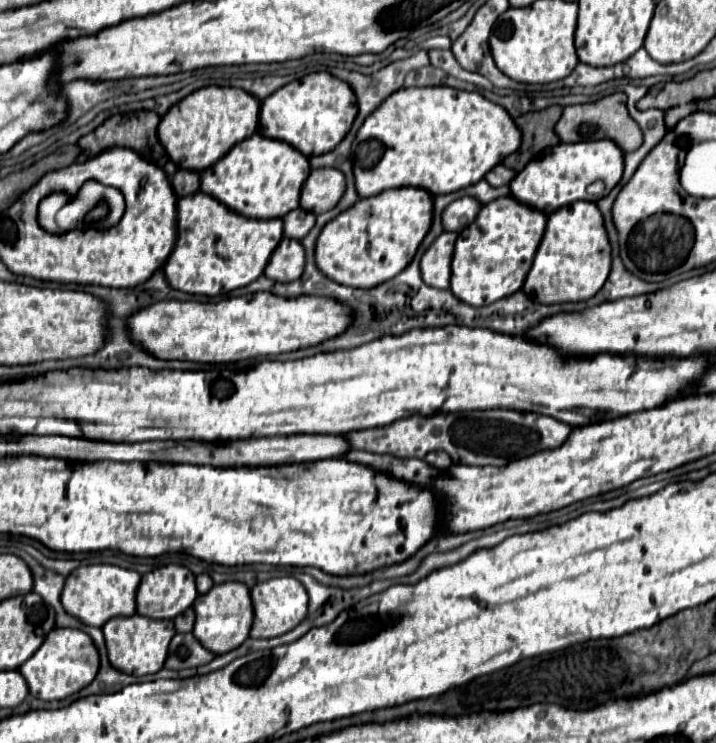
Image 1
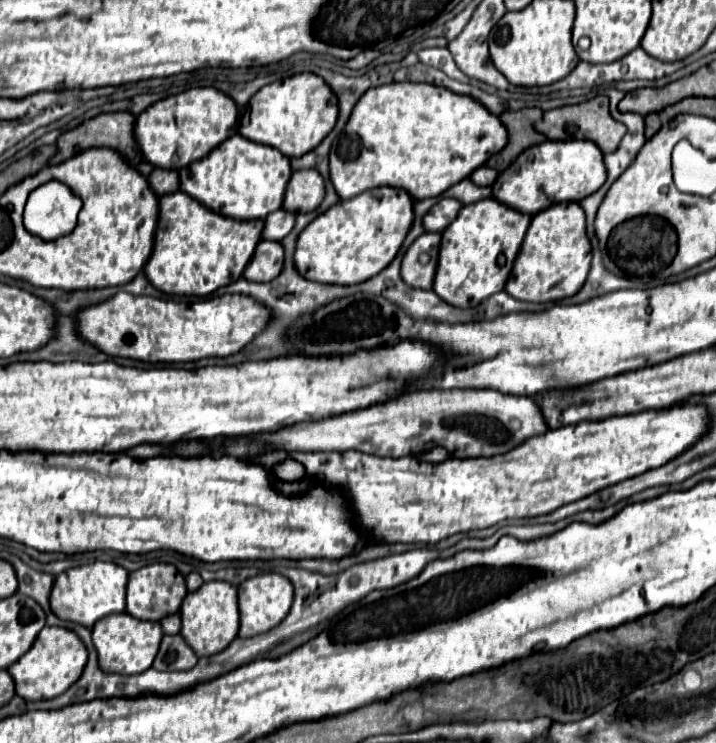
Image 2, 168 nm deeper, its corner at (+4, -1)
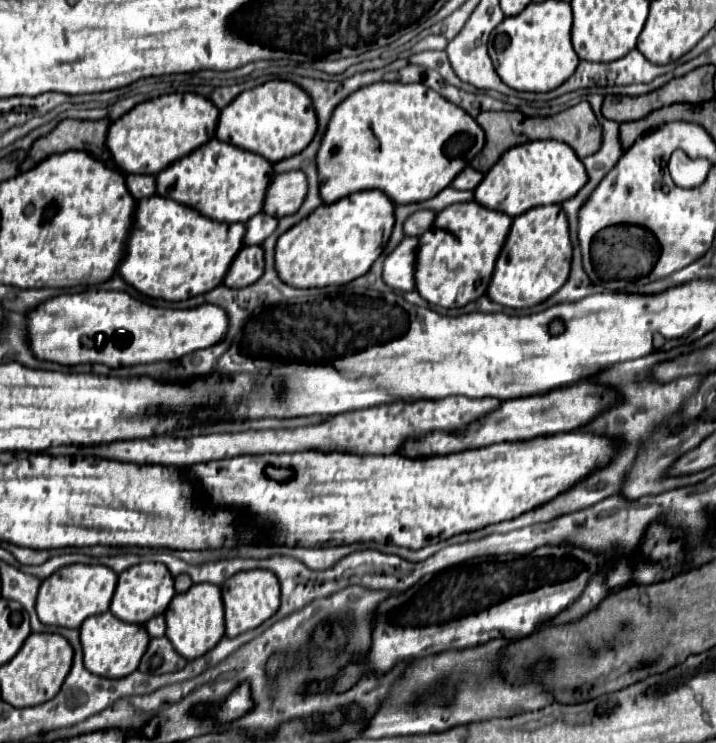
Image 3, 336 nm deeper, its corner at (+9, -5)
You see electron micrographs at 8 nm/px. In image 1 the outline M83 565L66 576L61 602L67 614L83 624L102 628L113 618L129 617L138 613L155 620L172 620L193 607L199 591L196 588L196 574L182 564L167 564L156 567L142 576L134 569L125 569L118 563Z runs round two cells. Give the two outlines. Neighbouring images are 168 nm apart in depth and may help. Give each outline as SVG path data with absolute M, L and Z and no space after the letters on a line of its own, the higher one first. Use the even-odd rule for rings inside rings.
M118 563L83 565L71 571L66 576L61 602L67 614L77 618L83 624L102 628L103 625L113 618L122 616L129 617L136 614L136 595L140 588L142 575L134 569L125 569Z
M167 564L156 567L151 572L144 574L140 588L136 595L136 613L155 620L172 620L193 607L196 603L199 591L196 588L196 574L191 572L190 567L182 564Z

